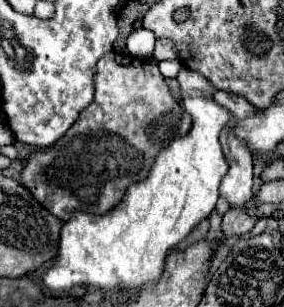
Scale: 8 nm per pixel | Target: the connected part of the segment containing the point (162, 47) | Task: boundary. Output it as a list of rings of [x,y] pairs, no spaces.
[[[160,38],[160,40],[156,40],[154,58],[156,58],[156,60],[180,60],[174,42],[168,40],[168,38]]]

